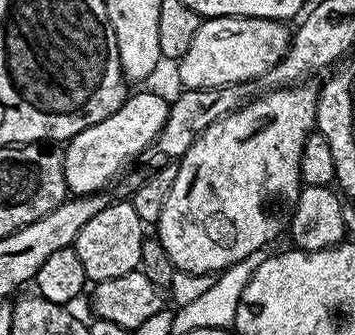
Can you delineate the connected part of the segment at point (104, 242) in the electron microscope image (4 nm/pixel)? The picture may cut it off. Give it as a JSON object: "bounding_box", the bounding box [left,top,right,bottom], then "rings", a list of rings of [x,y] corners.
{"bounding_box":[73,200,145,283],"rings":[[[124,200],[124,202],[108,201],[107,206],[101,208],[101,212],[97,212],[97,216],[93,216],[93,220],[89,220],[89,224],[85,224],[85,228],[81,228],[81,232],[77,232],[73,243],[73,249],[81,260],[81,268],[85,268],[88,283],[117,280],[117,276],[125,276],[129,272],[138,270],[141,260],[141,244],[145,237],[143,230],[145,230],[145,224],[141,220],[141,216],[137,216],[130,200]]]}

